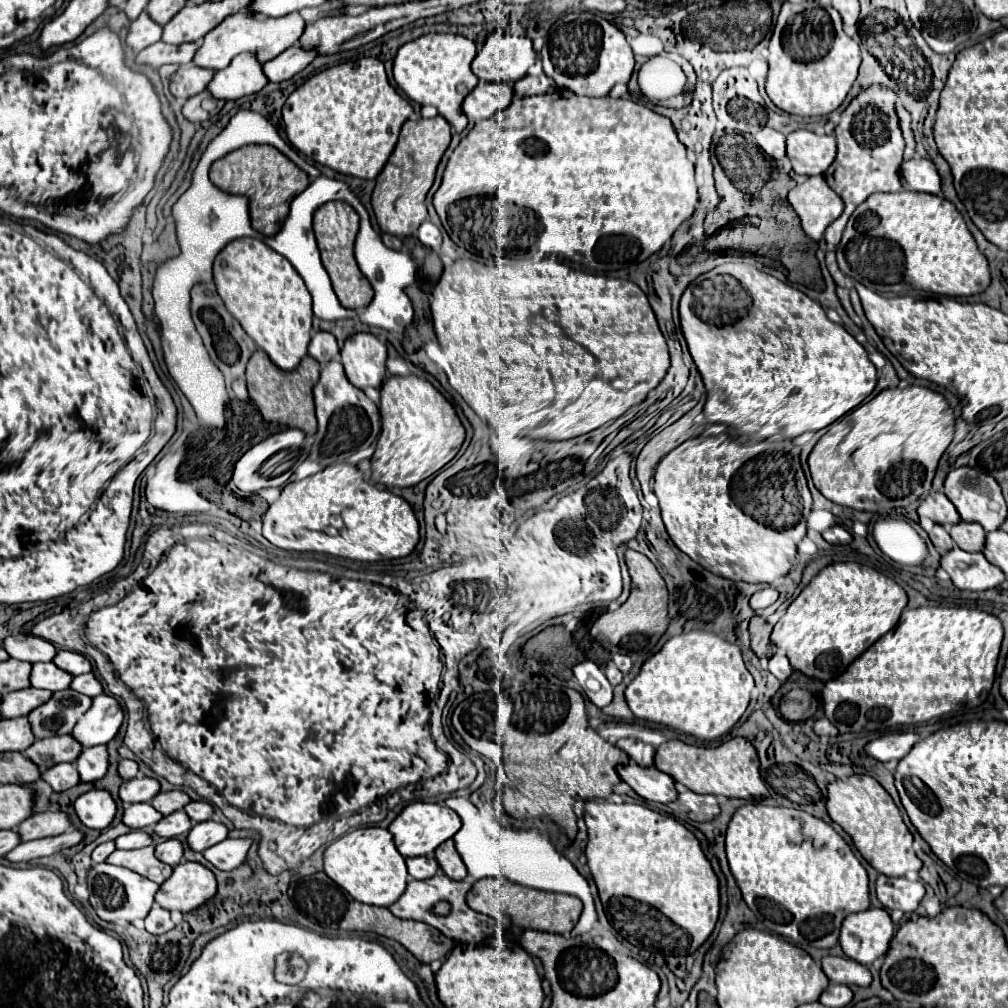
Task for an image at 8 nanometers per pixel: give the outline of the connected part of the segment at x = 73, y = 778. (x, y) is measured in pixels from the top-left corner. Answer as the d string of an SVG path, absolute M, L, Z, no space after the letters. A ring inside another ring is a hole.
M59 763L53 765L51 769L47 769L41 777L43 781L47 781L53 791L65 791L71 789L79 783L79 775L75 773L75 763Z

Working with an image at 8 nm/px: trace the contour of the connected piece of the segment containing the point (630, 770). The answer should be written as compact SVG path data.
M629 761L627 765L619 765L617 773L639 797L647 801L673 803L677 799L673 777L659 771L657 767L641 767L635 761Z

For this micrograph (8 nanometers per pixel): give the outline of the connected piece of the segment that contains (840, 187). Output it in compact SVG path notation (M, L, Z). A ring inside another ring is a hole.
M869 85L841 113L841 121L835 127L837 157L831 165L831 177L827 177L825 173L825 181L843 199L845 211L825 231L827 245L839 245L847 219L857 209L857 205L861 205L869 195L877 191L901 191L903 189L901 179L899 179L899 169L903 163L905 139L901 135L899 117L895 111L897 101L899 101L897 93L887 89L885 85Z

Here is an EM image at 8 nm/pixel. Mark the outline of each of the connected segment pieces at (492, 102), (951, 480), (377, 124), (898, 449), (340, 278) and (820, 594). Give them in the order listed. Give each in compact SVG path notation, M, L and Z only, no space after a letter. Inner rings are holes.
M481 81L463 101L463 111L469 119L479 121L509 107L511 99L513 99L513 87L505 83Z
M959 467L959 469L949 471L949 475L945 479L945 495L955 505L955 509L959 511L963 521L979 523L985 531L999 529L1007 517L1007 505L1005 505L1005 499L1001 495L999 483L991 475L979 473L977 469Z
M375 57L345 61L313 75L283 105L285 133L301 153L343 175L361 179L379 175L411 113L413 107L389 83L385 65Z
M917 385L883 389L869 403L829 425L809 455L809 471L823 497L837 505L859 511L907 507L929 493L937 463L951 443L953 431L953 409L941 393Z
M331 201L331 203L321 205L313 217L313 231L317 237L319 251L321 251L321 261L331 277L331 283L333 283L339 303L345 309L367 307L373 299L373 287L367 281L367 277L359 271L355 255L353 255L355 237L359 231L359 215L355 213L355 209L343 201Z
M835 563L819 571L787 607L787 613L771 633L771 641L785 649L793 669L811 679L829 681L839 677L863 651L891 631L905 605L907 593L893 579L867 565Z

